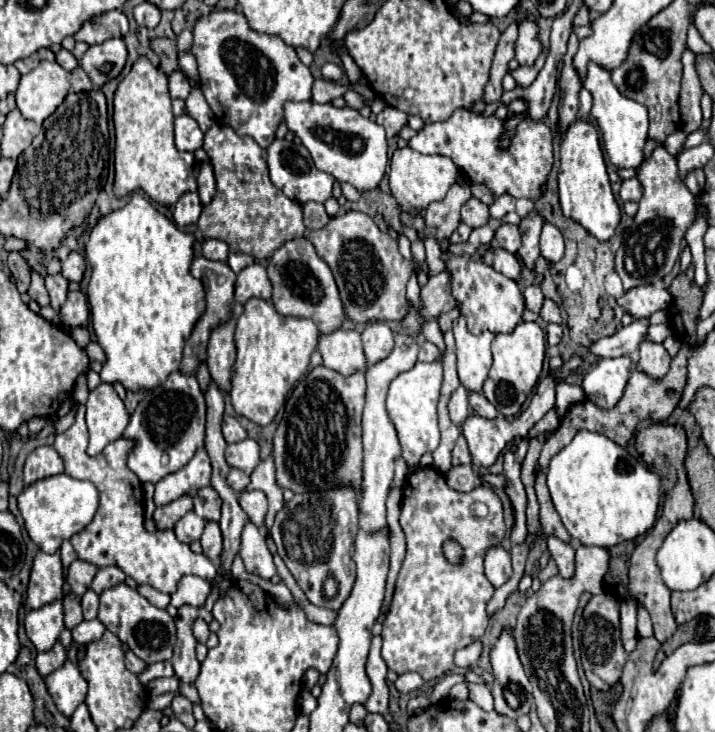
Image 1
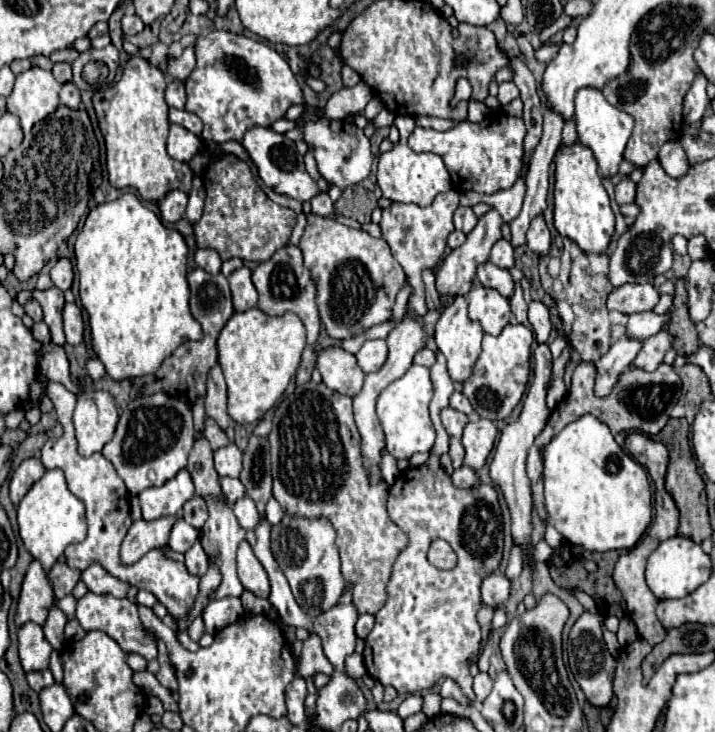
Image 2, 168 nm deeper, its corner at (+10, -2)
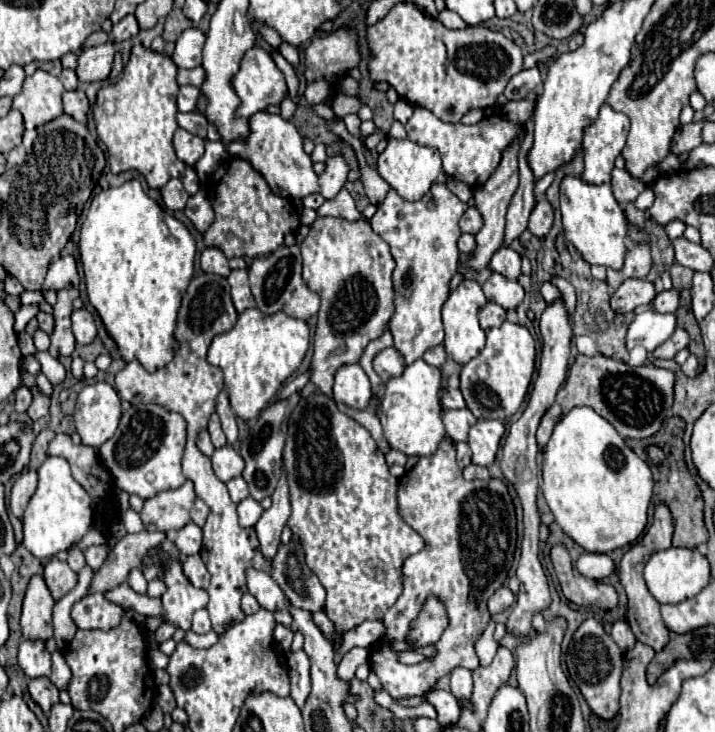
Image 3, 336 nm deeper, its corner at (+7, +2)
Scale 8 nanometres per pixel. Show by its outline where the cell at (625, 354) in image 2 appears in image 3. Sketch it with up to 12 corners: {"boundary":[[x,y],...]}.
{"boundary":[[637,312],[625,346],[653,352],[675,330],[675,314]]}

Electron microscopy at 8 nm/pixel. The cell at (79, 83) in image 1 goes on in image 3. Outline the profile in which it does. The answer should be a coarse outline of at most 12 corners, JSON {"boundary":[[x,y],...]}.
{"boundary":[[83,88],[63,94],[65,112],[87,122],[89,100]]}

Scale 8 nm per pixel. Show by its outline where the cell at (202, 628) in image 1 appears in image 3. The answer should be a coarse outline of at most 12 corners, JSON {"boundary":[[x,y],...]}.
{"boundary":[[205,608],[193,614],[191,630],[205,634],[211,630],[211,620]]}

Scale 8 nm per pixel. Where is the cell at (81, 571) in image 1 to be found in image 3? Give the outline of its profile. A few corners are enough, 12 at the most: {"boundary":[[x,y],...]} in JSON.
{"boundary":[[49,560],[43,578],[55,600],[77,584],[67,562]]}

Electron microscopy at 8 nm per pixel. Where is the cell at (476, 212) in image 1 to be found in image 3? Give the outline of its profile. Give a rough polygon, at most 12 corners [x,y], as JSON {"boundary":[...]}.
{"boundary":[[469,206],[461,216],[463,232],[477,234],[483,226],[479,210]]}

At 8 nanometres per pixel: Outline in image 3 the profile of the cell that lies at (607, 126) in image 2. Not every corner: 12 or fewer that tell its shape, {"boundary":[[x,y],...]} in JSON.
{"boundary":[[603,104],[583,132],[589,184],[611,180],[629,118]]}

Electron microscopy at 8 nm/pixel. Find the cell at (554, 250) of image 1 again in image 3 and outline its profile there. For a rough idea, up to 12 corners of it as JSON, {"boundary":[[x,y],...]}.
{"boundary":[[537,200],[529,232],[545,238],[553,226],[553,208]]}

